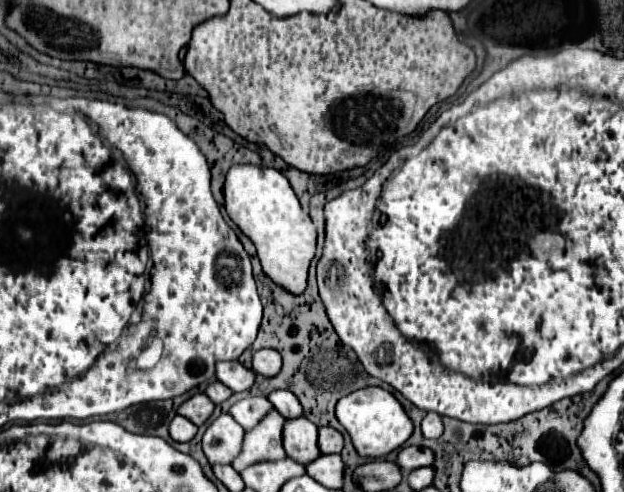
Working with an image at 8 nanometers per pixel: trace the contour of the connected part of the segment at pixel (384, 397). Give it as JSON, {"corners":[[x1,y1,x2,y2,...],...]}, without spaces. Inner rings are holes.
{"corners":[[364,387,344,395,336,405,336,417,340,425,348,431,358,455,362,457,382,457,398,449,412,435,412,421,404,413,398,399,380,387]]}

